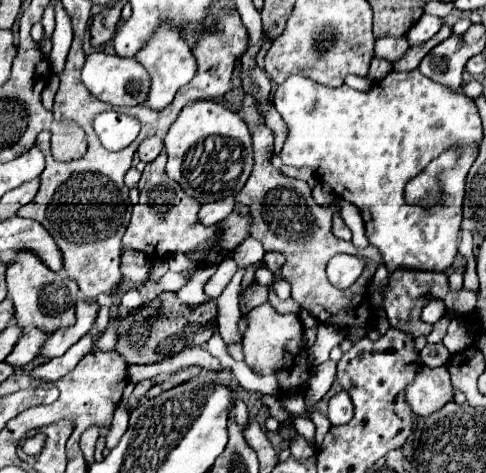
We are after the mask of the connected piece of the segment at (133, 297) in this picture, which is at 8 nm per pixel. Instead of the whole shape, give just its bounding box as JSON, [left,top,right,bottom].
[121,288,146,312]

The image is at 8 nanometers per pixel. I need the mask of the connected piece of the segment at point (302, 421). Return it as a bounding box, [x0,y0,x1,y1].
[293,417,318,451]

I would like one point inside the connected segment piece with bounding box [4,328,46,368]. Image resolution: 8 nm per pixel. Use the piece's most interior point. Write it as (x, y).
(26, 349)

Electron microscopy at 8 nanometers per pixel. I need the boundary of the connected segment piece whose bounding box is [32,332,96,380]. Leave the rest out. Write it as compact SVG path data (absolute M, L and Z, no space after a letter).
M88 332L84 338L80 338L64 356L56 358L56 360L48 360L40 366L36 366L32 370L34 376L38 378L46 378L46 380L58 380L62 378L66 372L70 372L88 352L94 350L94 332Z

